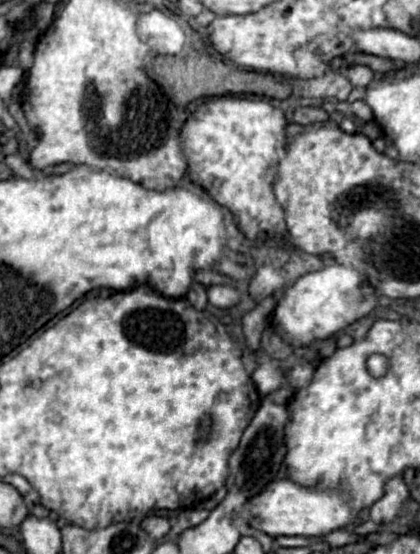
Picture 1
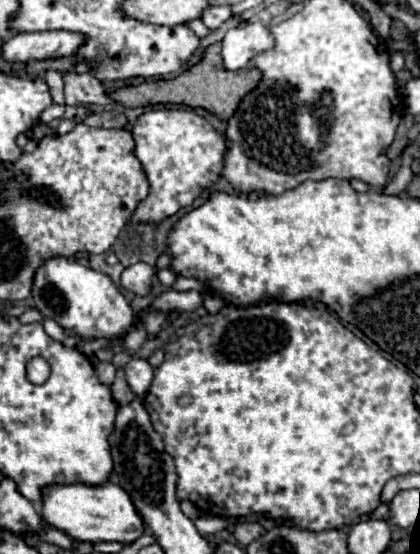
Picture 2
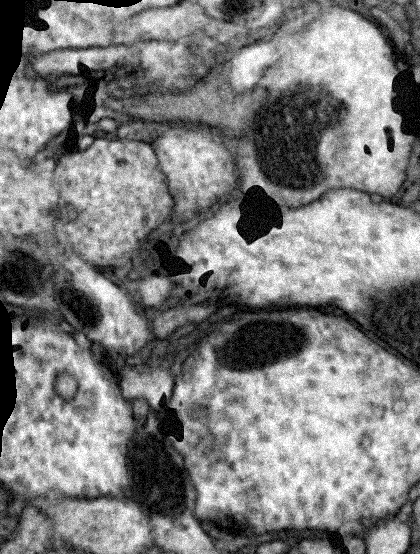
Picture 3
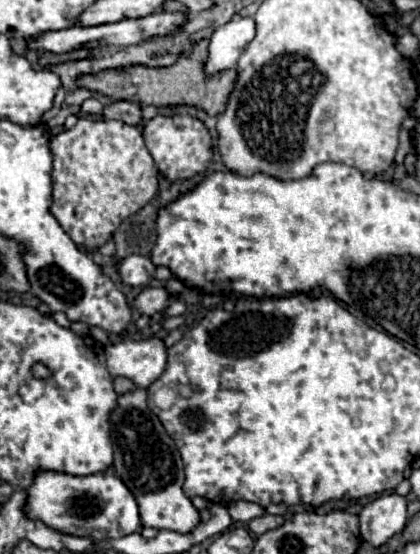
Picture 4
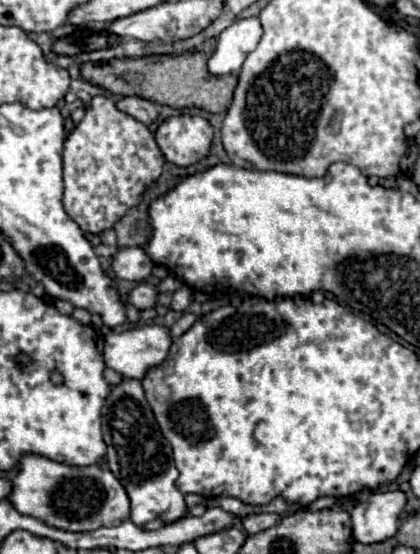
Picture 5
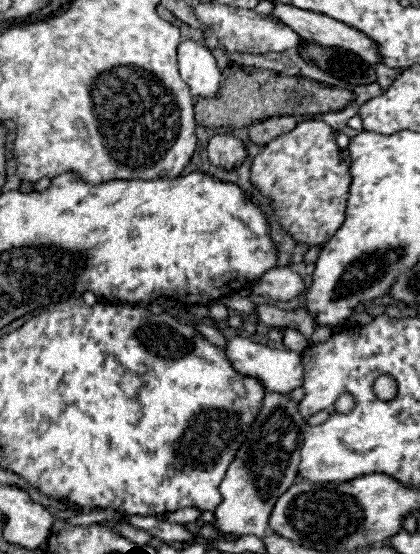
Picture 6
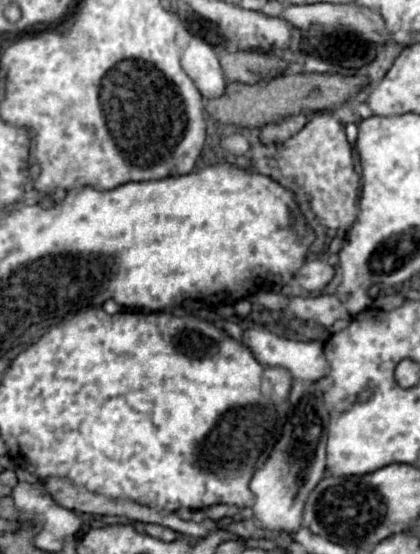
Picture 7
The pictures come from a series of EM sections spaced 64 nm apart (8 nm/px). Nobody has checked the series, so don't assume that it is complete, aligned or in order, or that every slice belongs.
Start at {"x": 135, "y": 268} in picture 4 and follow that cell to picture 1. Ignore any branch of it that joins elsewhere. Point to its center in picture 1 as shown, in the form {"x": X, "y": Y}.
{"x": 263, "y": 284}

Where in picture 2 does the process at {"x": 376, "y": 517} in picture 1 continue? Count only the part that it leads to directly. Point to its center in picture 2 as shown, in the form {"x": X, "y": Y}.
{"x": 17, "y": 514}

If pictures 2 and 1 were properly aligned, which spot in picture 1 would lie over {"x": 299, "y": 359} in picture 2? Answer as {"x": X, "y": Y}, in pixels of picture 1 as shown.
{"x": 112, "y": 350}

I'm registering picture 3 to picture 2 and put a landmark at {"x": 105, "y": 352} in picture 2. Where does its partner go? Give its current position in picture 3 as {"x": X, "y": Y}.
{"x": 129, "y": 369}

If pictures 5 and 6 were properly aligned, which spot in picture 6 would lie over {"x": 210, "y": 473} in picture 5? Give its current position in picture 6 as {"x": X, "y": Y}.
{"x": 186, "y": 486}

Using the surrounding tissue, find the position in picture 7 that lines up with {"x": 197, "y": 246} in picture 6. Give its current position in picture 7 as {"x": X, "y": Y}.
{"x": 220, "y": 245}

